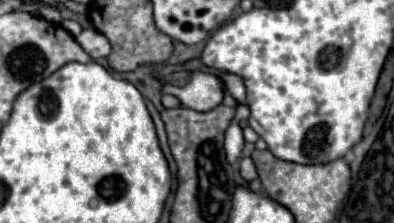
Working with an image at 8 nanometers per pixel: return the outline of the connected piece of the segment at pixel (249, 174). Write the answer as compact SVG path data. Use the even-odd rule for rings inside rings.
M243 157L243 159L241 159L241 177L243 177L245 181L253 181L253 179L257 179L255 165L253 165L253 161L251 161L249 157Z

